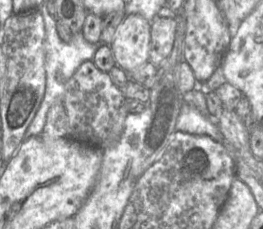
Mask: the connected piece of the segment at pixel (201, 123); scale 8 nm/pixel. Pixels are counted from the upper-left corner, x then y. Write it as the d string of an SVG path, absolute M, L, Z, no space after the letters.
M185 100L181 106L176 122L176 131L196 135L207 135L224 145L226 144L219 127L214 125L187 100Z

